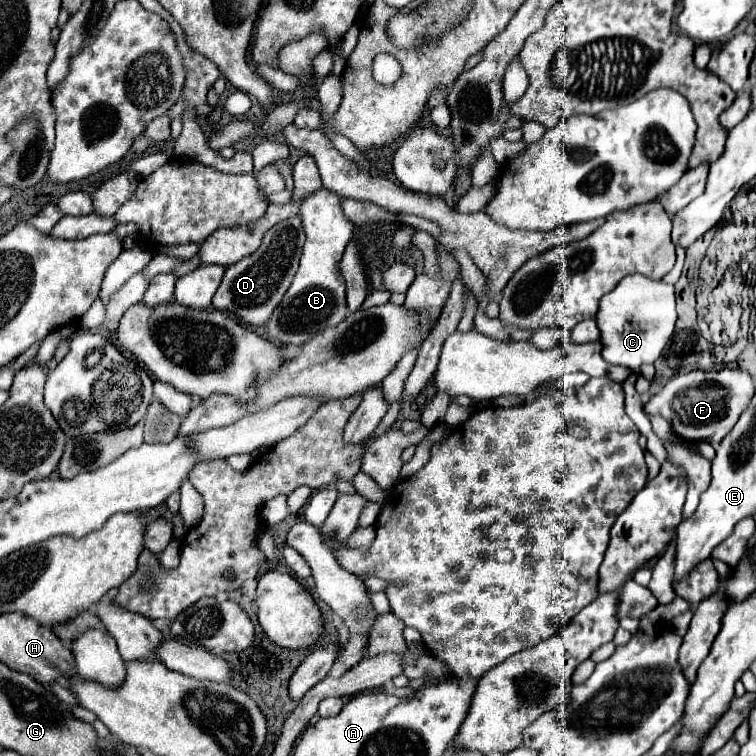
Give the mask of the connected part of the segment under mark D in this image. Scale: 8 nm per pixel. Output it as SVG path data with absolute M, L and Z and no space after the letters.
M290 217L276 223L272 229L266 231L262 245L252 255L226 269L224 279L212 299L212 305L220 311L236 313L244 323L264 325L270 319L270 313L274 313L274 309L282 301L296 275L304 241L306 237L300 217Z

